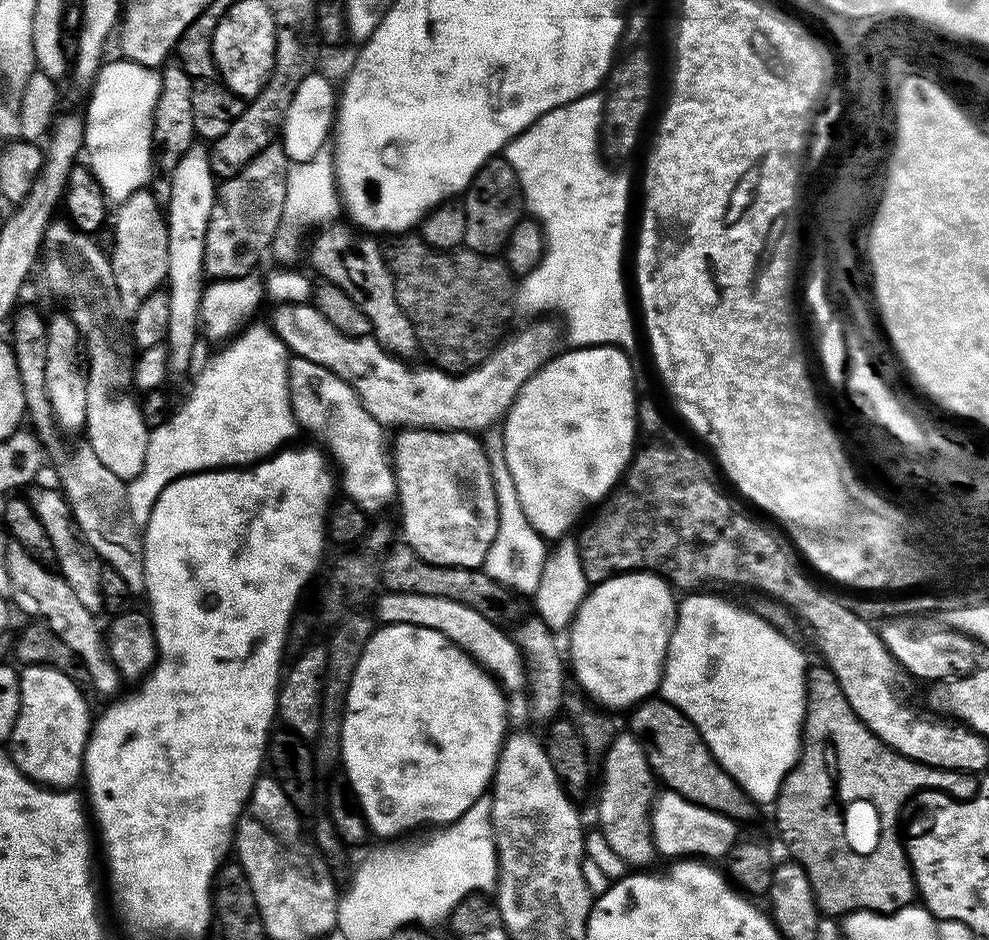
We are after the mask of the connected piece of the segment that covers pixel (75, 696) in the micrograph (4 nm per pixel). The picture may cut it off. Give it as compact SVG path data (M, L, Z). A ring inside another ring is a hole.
M30 664L23 671L19 673L20 713L10 741L10 755L14 766L25 778L45 788L71 789L71 784L75 780L79 781L84 771L84 751L94 723L94 716L88 713L88 704L84 701L87 700L85 693L80 691L69 676L47 668L45 664Z

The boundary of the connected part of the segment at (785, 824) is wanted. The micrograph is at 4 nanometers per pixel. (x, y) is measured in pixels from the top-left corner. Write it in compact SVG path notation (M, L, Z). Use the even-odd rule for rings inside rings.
M872 746L872 750L868 750L868 756L866 758L844 758L846 762L842 764L842 770L834 770L835 776L842 776L842 798L844 802L840 804L834 804L834 806L828 806L826 800L806 800L806 792L798 788L798 784L794 782L792 786L786 788L786 792L779 792L776 795L774 801L774 809L776 808L776 828L780 831L780 840L788 847L787 855L796 863L801 864L806 870L806 874L810 878L810 886L812 887L812 893L816 895L816 907L821 913L824 912L828 916L837 916L837 918L843 918L848 913L858 911L870 911L877 913L892 913L898 911L899 908L904 908L911 905L913 901L917 899L918 893L916 891L916 883L912 881L912 870L908 866L908 858L904 854L904 845L902 843L901 833L898 831L898 824L896 828L896 819L900 816L900 807L907 802L912 796L912 783L915 782L920 788L932 788L928 790L939 790L941 793L948 792L952 788L952 780L954 780L953 773L945 772L943 770L933 771L930 767L920 765L917 760L907 760L905 756L899 756L897 752L893 752L891 748L882 746Z

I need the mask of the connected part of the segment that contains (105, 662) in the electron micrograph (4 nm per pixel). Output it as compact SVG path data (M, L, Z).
M13 540L7 541L7 543L3 559L6 562L6 572L10 574L11 603L15 607L17 604L26 615L32 616L28 618L45 624L62 642L66 642L66 646L70 646L70 650L74 650L74 654L83 662L90 674L95 695L112 696L108 698L119 697L121 695L120 684L122 685L122 677L120 671L114 666L112 659L108 657L108 649L105 637L102 635L102 628L96 625L97 617L82 606L82 602L74 595L74 590L70 590L70 586L64 581L64 577L60 575L59 571L53 570L51 567L35 560L20 543Z

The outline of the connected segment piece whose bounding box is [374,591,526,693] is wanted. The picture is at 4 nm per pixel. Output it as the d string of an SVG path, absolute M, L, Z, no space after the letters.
M385 591L374 616L381 625L409 624L426 626L441 632L453 646L471 656L489 676L495 678L501 689L516 692L526 684L526 657L511 635L501 625L493 623L476 610L448 598L430 598L428 594L406 594Z

